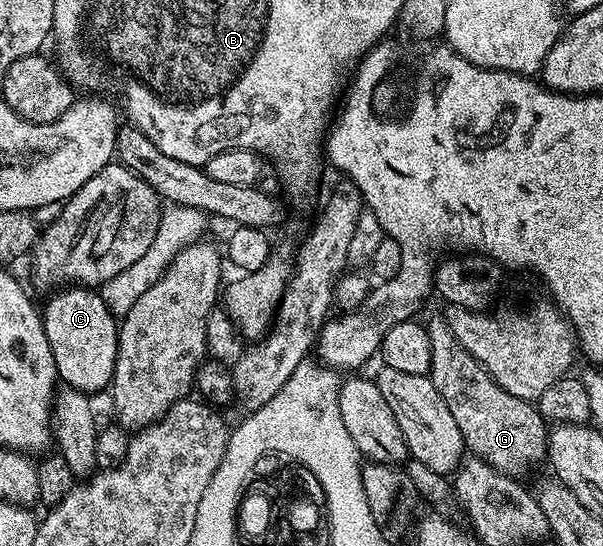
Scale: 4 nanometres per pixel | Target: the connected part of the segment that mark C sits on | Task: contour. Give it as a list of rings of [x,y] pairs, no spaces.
[[[65,286],[43,304],[41,321],[47,334],[47,346],[55,358],[58,381],[66,388],[86,394],[101,392],[113,383],[117,357],[118,317],[103,302],[100,291],[84,286]]]

